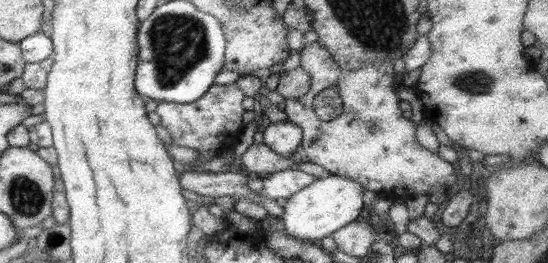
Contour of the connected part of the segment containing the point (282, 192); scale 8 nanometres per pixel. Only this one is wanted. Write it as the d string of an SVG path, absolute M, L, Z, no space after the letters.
M296 168L285 169L277 172L269 173L267 178L260 176L261 187L260 192L269 198L286 198L288 199L292 194L298 190L309 186L315 177L307 174Z

